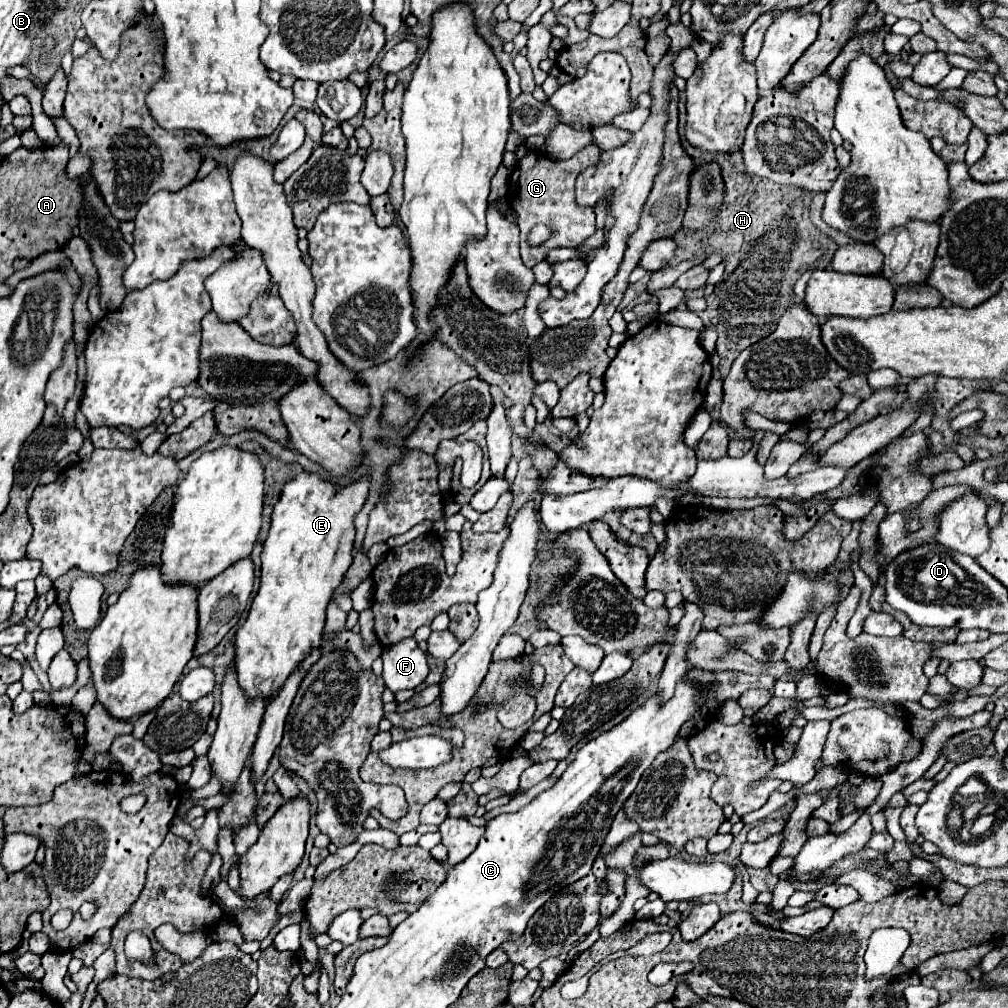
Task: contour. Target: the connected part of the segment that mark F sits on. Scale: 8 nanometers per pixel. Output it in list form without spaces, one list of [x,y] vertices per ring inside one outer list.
[[[414,639],[398,641],[396,645],[384,647],[382,659],[384,685],[394,693],[402,689],[416,689],[428,675],[426,653]]]

